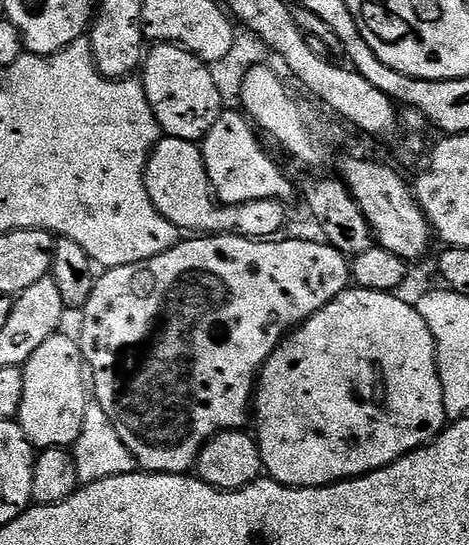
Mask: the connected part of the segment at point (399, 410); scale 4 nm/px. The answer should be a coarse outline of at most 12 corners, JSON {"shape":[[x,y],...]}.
{"shape":[[348,288],[259,371],[282,486],[334,486],[448,425],[435,341]]}

